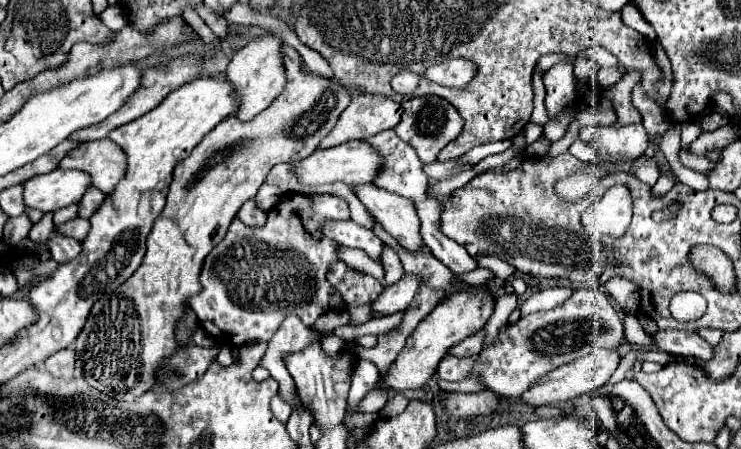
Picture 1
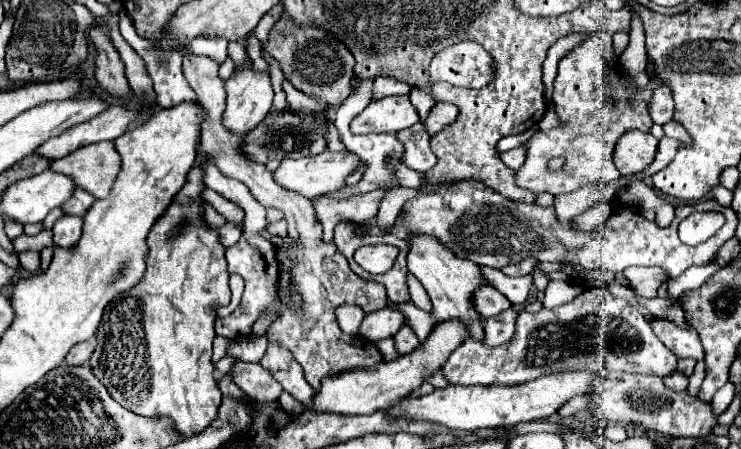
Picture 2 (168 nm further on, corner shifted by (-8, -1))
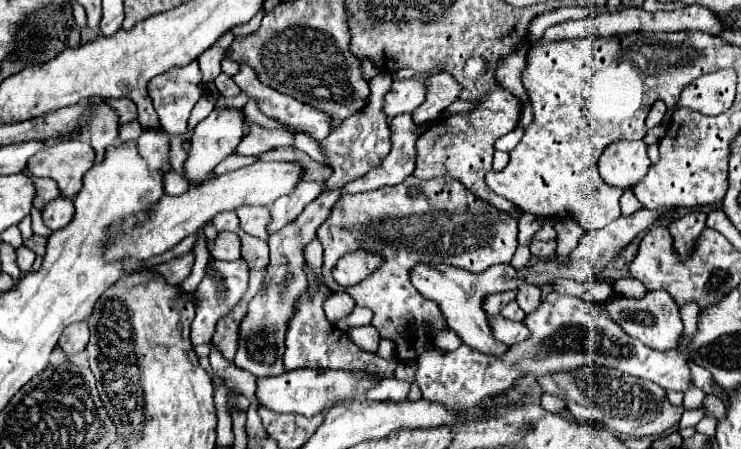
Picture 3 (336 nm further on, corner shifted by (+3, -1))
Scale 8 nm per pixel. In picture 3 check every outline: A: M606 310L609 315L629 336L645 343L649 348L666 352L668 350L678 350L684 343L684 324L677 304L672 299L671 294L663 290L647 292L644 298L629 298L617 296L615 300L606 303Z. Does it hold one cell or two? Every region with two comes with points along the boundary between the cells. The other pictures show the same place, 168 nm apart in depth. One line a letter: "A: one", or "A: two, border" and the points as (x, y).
A: one

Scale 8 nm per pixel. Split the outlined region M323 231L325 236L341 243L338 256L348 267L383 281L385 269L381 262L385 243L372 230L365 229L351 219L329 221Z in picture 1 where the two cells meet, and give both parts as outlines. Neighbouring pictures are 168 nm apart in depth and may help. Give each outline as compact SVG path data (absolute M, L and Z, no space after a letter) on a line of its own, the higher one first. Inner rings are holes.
M352 219L329 221L324 229L325 236L346 247L356 247L366 252L374 261L382 262L385 243L378 239L372 230L365 229Z
M340 244L338 247L338 256L340 259L352 269L371 275L377 281L383 281L385 269L381 262L374 261L366 255L366 252L356 247L346 247Z

